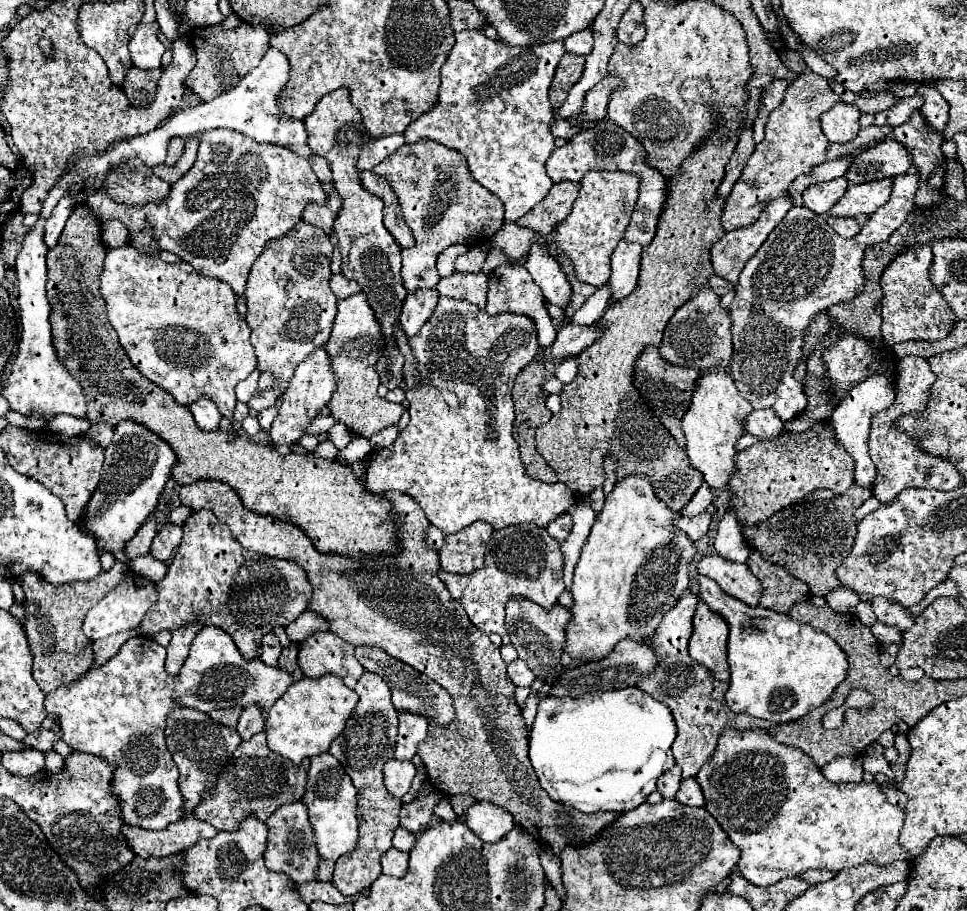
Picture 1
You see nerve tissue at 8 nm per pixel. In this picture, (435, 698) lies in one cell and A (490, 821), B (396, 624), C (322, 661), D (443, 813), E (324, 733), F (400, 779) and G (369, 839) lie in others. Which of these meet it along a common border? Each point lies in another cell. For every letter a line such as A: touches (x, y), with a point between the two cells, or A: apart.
A: apart
B: touches (421, 673)
C: touches (357, 660)
D: apart
E: apart
F: apart
G: touches (387, 685)

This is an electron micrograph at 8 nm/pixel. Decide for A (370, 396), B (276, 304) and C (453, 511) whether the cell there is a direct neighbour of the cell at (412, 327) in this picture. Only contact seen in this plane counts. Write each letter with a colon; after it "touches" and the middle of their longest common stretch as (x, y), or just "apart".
A: apart
B: apart
C: touches (429, 316)

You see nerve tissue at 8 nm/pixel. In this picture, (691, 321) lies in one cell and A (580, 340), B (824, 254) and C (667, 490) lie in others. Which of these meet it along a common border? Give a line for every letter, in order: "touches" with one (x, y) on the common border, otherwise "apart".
A: apart
B: touches (731, 337)
C: touches (675, 312)

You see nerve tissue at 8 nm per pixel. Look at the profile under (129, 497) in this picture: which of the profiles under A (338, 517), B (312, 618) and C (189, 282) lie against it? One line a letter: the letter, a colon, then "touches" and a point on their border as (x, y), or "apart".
A: touches (158, 436)
B: apart
C: apart

